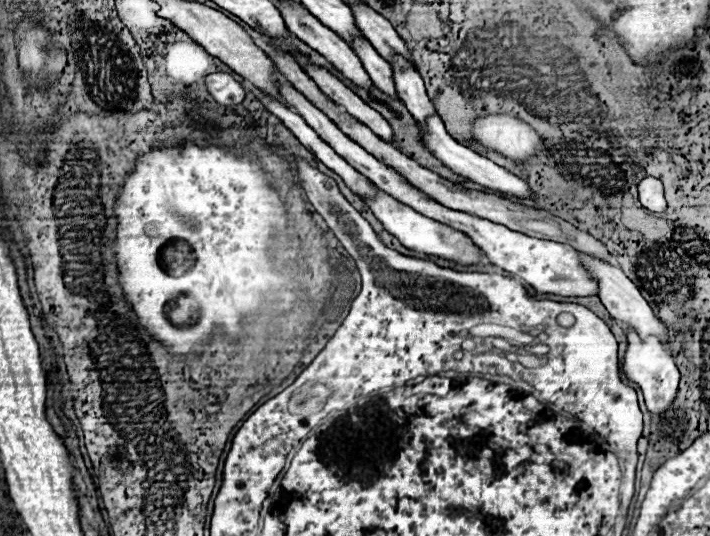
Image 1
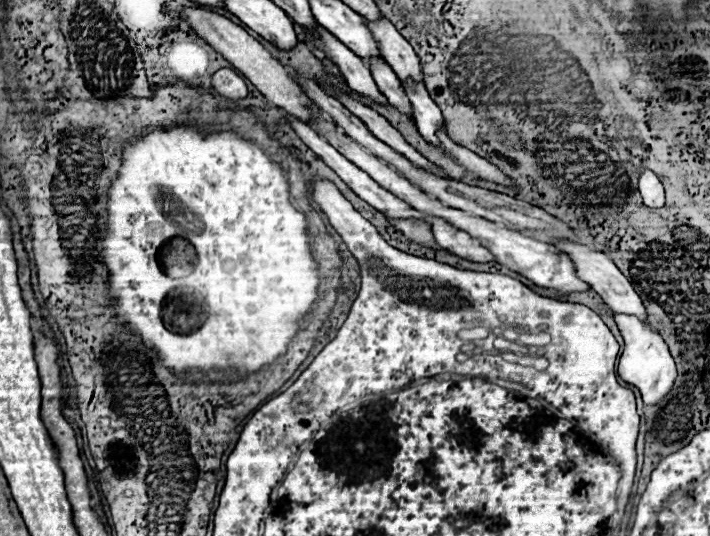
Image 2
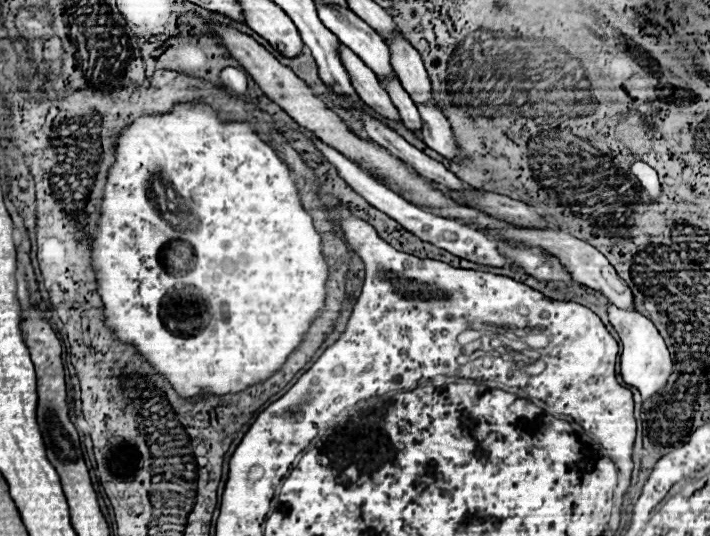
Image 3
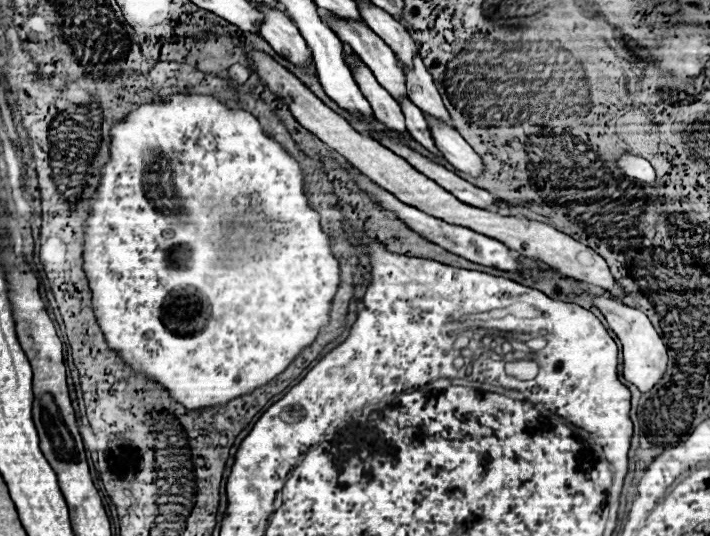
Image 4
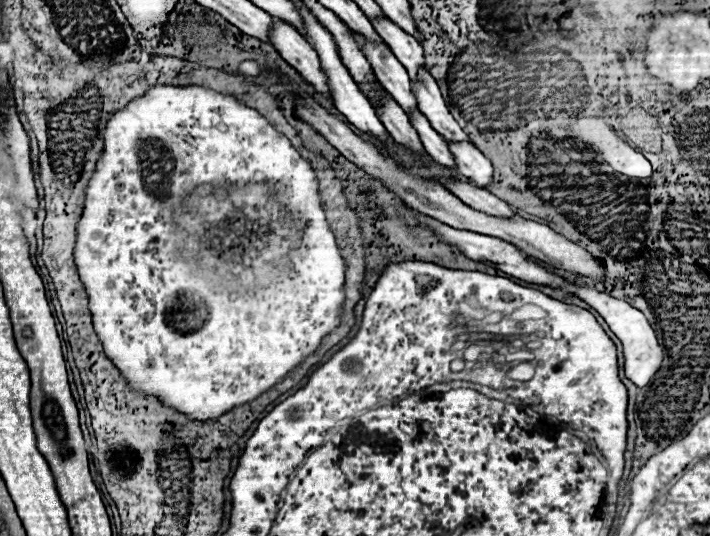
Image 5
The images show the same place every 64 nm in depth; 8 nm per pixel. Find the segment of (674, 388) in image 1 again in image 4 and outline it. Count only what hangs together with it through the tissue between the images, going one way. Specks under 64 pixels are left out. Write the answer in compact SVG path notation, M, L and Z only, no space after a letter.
M596 298L594 306L600 308L600 312L606 316L610 328L616 332L616 336L622 340L624 346L624 366L622 366L622 374L624 378L638 386L640 392L650 392L664 376L666 366L668 366L668 348L664 346L662 338L658 336L658 332L654 330L654 326L650 324L648 316L636 308L630 308L626 304L620 304L612 298Z

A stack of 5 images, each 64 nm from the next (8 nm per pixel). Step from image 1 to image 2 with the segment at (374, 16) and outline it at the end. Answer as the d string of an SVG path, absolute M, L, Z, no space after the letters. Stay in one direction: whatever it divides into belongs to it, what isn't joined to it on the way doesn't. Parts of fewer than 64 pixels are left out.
M384 18L372 20L372 22L364 20L364 22L366 22L370 34L374 36L382 58L392 66L396 76L400 80L406 80L406 78L422 80L418 56L416 56L414 48L408 44L408 40Z

